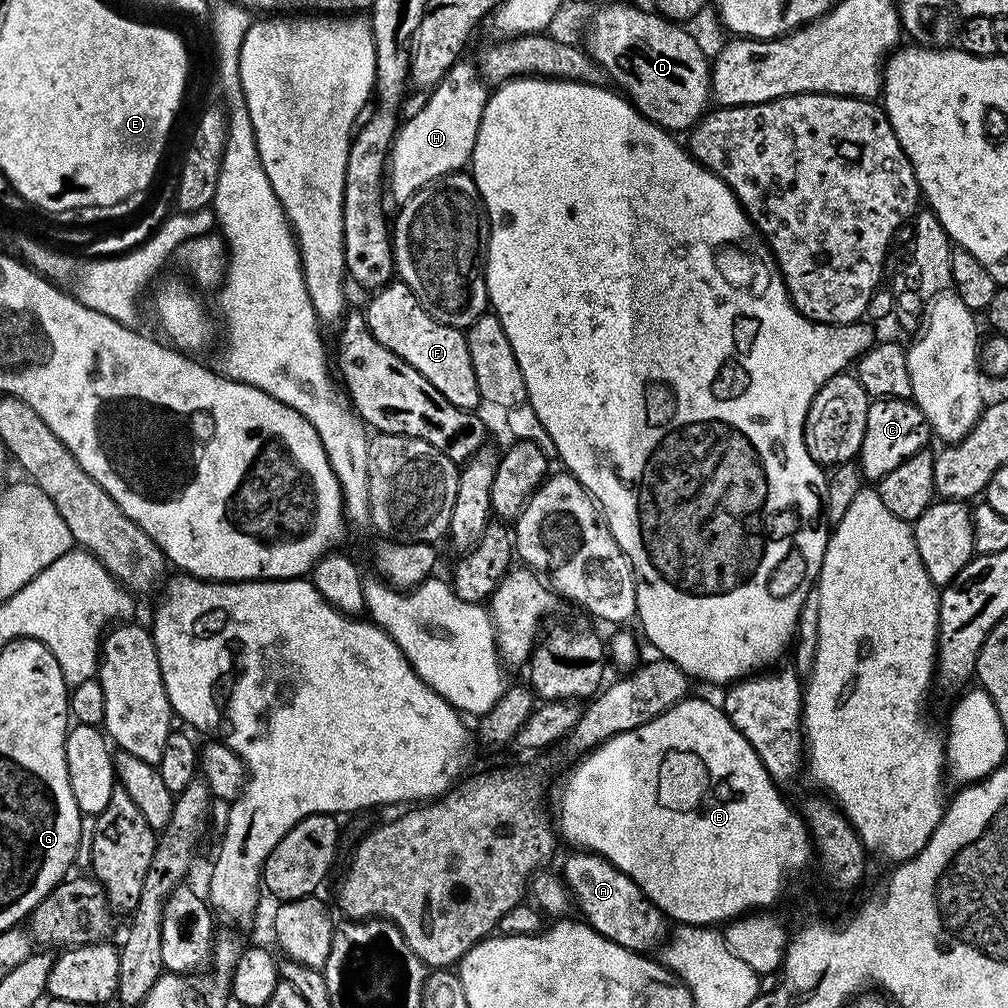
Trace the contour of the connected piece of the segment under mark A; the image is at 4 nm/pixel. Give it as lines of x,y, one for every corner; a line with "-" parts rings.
576,850
573,853
573,856
565,858
560,874
577,909
580,908
585,923
603,937
634,952
648,952
652,946
657,947
666,934
666,918
660,908
649,902
644,891
608,860
587,850

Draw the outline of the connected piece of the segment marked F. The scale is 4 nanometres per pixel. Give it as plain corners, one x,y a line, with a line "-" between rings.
389,282
371,293
372,301
366,309
366,317
371,334
382,346
398,358
410,362
438,394
450,398
454,406
476,410
481,407
478,382
474,378
474,366
470,366
470,346
468,337
461,329
438,322
418,302
410,286
399,282

